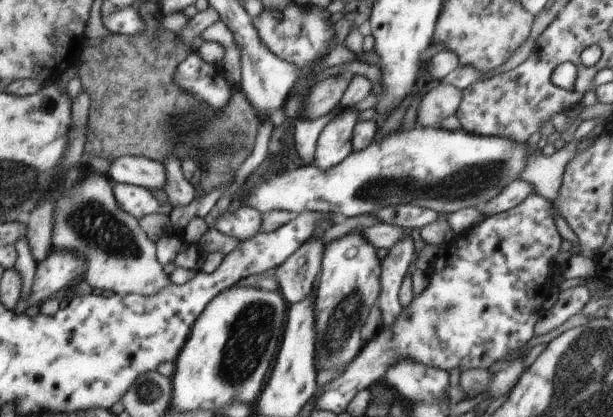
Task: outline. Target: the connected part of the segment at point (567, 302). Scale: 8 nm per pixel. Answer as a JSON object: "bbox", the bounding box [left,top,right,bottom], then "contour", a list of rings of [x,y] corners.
{"bbox":[535,285,590,335],"contour":[[[585,285],[560,291],[558,302],[544,316],[545,322],[540,321],[535,327],[535,335],[544,335],[562,326],[570,317],[579,314],[590,298]]]}

